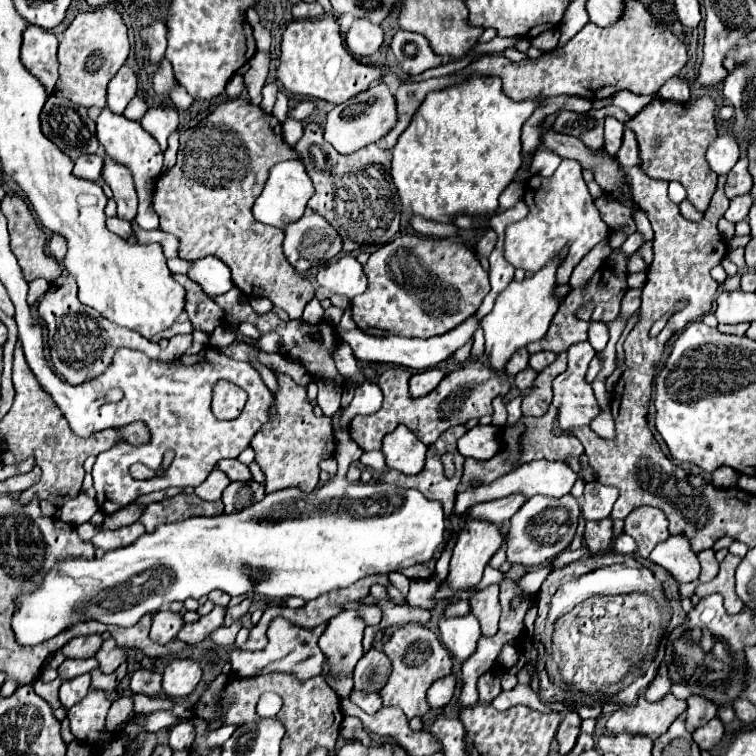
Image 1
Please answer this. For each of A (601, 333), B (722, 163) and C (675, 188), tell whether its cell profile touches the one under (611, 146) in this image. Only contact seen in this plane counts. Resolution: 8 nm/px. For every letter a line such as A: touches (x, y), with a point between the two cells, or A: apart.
A: apart
B: apart
C: apart

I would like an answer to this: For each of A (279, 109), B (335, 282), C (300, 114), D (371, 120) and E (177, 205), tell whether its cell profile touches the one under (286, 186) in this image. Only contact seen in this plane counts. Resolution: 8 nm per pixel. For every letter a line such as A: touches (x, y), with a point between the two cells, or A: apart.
A: apart
B: apart
C: apart
D: apart
E: touches (261, 192)

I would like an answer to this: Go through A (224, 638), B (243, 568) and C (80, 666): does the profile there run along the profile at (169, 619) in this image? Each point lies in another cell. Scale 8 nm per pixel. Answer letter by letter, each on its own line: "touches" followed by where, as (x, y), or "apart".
A: apart
B: touches (161, 610)
C: apart

